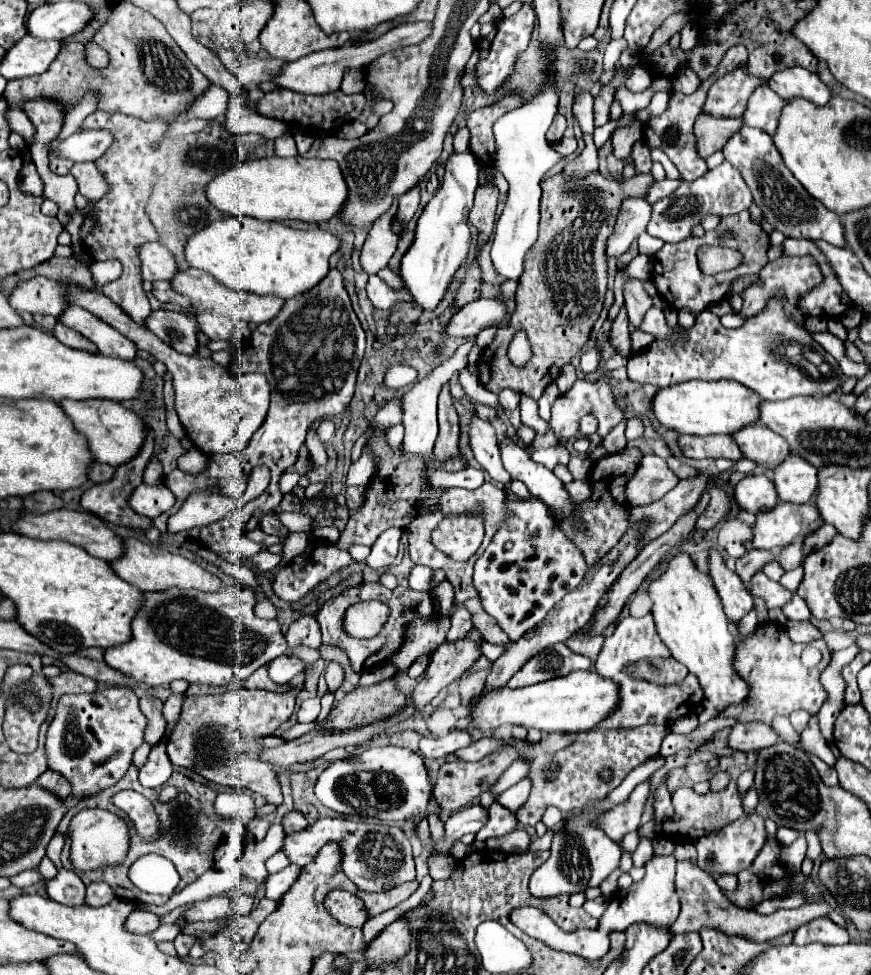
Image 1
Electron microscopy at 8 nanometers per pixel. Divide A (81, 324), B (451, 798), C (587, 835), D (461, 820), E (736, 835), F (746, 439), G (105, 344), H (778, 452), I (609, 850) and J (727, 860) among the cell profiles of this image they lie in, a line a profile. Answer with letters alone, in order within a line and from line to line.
A G
B
C I
D
E J
F H

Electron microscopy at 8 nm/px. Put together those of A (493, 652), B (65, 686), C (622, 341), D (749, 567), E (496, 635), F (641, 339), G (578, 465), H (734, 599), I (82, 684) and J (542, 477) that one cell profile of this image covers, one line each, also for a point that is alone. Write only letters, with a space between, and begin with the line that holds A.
A
B I
C
D
E
F
G
H
J

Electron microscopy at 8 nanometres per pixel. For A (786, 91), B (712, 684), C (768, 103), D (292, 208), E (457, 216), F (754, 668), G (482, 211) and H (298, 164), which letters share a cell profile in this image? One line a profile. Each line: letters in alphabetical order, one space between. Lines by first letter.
A
B
C
D H
E
F
G

